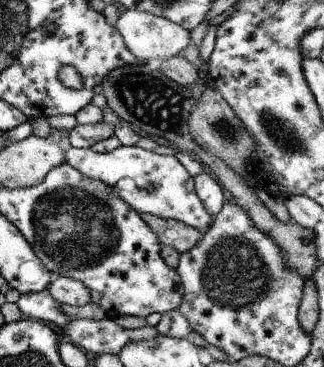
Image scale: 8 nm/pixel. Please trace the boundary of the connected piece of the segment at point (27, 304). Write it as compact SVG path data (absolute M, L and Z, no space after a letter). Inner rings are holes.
M24 292L16 303L21 313L31 319L55 323L63 330L69 325L69 317L61 311L61 307L49 293Z

